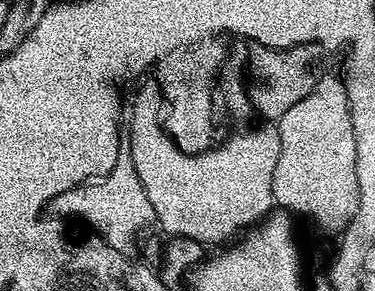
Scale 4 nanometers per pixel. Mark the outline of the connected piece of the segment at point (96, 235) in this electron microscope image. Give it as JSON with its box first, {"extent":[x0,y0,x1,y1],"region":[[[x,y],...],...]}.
{"extent":[34,104,146,261],"region":[[[116,104],[116,120],[115,120],[115,131],[116,131],[116,152],[112,156],[112,166],[108,167],[108,170],[101,171],[100,174],[89,174],[82,178],[77,179],[77,182],[69,184],[67,187],[63,187],[56,194],[49,195],[48,198],[44,198],[44,201],[40,201],[37,207],[37,215],[34,216],[34,220],[43,220],[49,222],[57,222],[61,226],[61,233],[64,233],[68,242],[73,245],[83,245],[84,242],[98,242],[105,249],[112,250],[117,257],[121,258],[121,261],[125,260],[138,260],[140,254],[138,253],[138,244],[136,239],[139,238],[140,232],[144,228],[144,210],[146,214],[146,199],[144,197],[144,178],[140,178],[140,166],[136,166],[136,150],[132,150],[132,124],[124,124],[124,122],[118,122],[118,104]]]}

